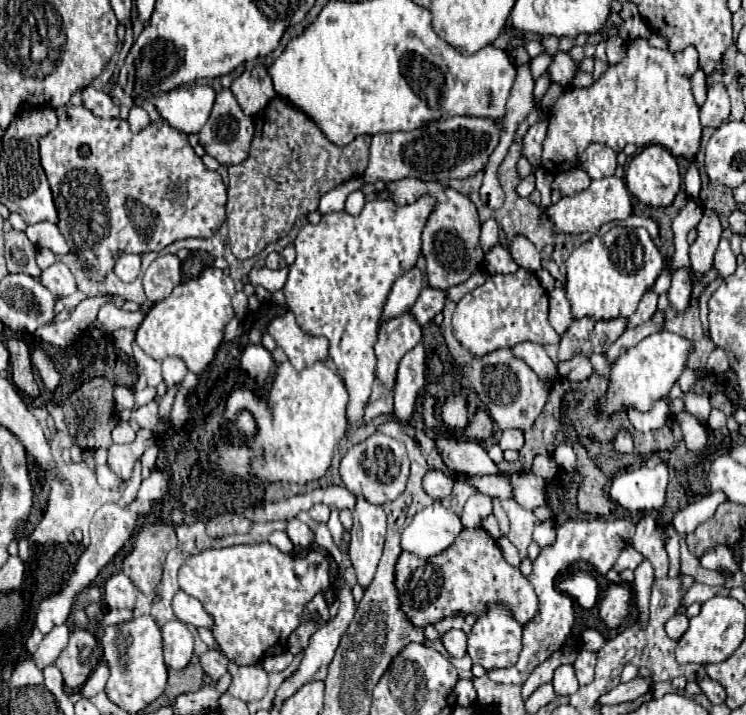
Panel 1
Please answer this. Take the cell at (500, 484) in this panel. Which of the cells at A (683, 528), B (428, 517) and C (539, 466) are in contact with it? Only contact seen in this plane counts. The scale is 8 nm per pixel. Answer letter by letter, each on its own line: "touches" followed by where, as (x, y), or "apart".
A: apart
B: apart
C: apart

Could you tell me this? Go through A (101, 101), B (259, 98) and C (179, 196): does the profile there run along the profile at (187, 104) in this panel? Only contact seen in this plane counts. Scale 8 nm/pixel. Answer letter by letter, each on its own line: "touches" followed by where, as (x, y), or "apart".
A: apart
B: apart
C: touches (173, 127)

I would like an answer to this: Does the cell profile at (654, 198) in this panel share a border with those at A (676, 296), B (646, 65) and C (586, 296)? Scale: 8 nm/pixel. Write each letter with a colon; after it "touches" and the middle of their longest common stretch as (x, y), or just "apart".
A: apart
B: touches (662, 147)
C: apart

